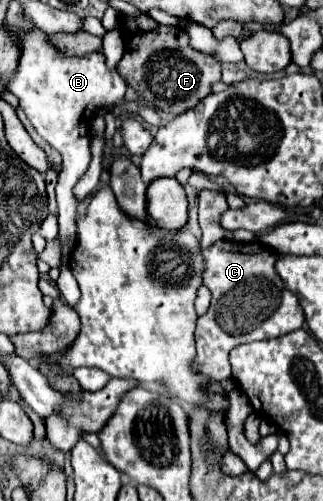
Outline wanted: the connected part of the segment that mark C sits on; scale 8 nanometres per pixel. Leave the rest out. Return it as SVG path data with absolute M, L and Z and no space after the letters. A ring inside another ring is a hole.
M219 240L213 246L203 250L205 272L203 286L213 294L209 310L197 320L197 356L193 368L199 376L225 382L231 376L229 352L245 342L269 340L303 326L303 310L295 296L283 286L273 264L277 260L275 250L267 248L261 242L229 242ZM223 296L223 318L219 314L219 300Z

